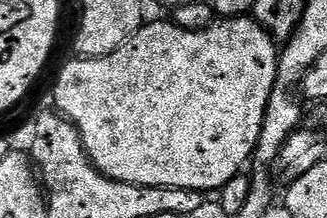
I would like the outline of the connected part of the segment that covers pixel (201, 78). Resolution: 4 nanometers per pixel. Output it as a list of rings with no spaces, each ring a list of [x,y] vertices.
[[[250,16],[216,20],[203,30],[185,30],[173,20],[166,20],[166,22],[147,21],[116,52],[103,58],[78,56],[75,57],[75,62],[68,63],[59,72],[58,79],[54,82],[54,102],[58,105],[56,107],[57,113],[73,123],[75,129],[78,130],[83,148],[86,149],[87,156],[95,169],[110,179],[120,183],[133,183],[138,187],[154,186],[218,192],[233,178],[241,175],[246,170],[246,161],[255,157],[262,125],[266,119],[268,100],[272,96],[274,85],[278,79],[279,53],[280,50],[275,39],[271,38],[270,33]]]

